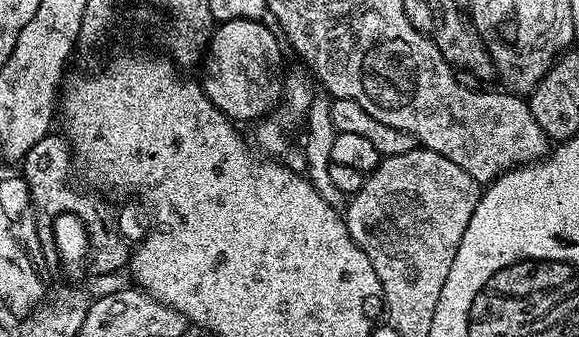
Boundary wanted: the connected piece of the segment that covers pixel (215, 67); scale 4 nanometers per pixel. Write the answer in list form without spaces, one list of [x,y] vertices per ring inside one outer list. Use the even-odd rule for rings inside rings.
[[[226,20],[213,31],[208,42],[206,56],[209,60],[208,65],[207,60],[203,65],[202,87],[210,102],[214,102],[214,106],[233,122],[259,121],[281,103],[282,84],[272,73],[275,52],[280,44],[276,41],[277,33],[272,33],[266,25],[259,20]]]

